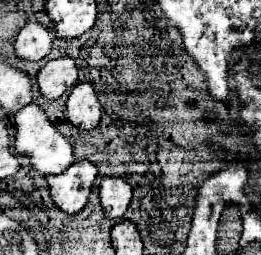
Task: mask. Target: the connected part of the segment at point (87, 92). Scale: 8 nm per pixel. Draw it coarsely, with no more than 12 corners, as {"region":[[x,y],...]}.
{"region":[[90,83],[74,85],[64,121],[80,131],[98,127],[100,103]]}

